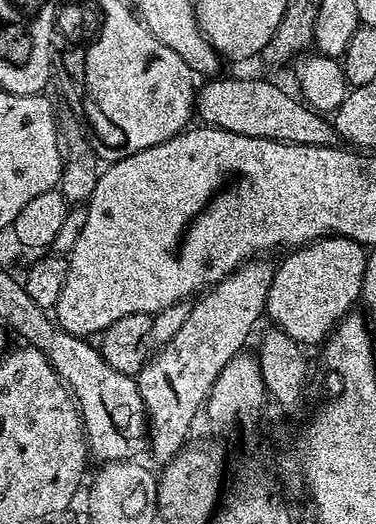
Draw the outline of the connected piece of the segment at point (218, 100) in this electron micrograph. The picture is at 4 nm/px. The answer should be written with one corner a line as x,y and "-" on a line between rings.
213,77
199,87
194,110
201,123
242,136
293,142
296,146
330,146
337,141
335,125
329,119
327,122
323,113
313,110
299,97
291,98
282,87
264,78
224,77

